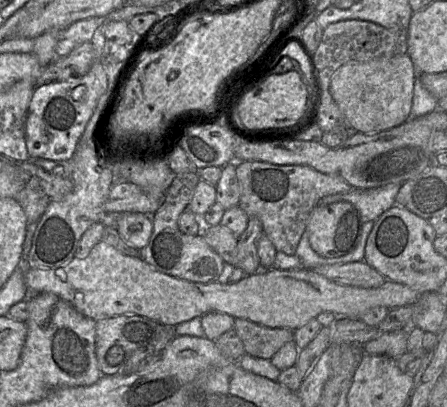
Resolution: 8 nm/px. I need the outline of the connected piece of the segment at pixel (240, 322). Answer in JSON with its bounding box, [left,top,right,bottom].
[233,319,294,359]

